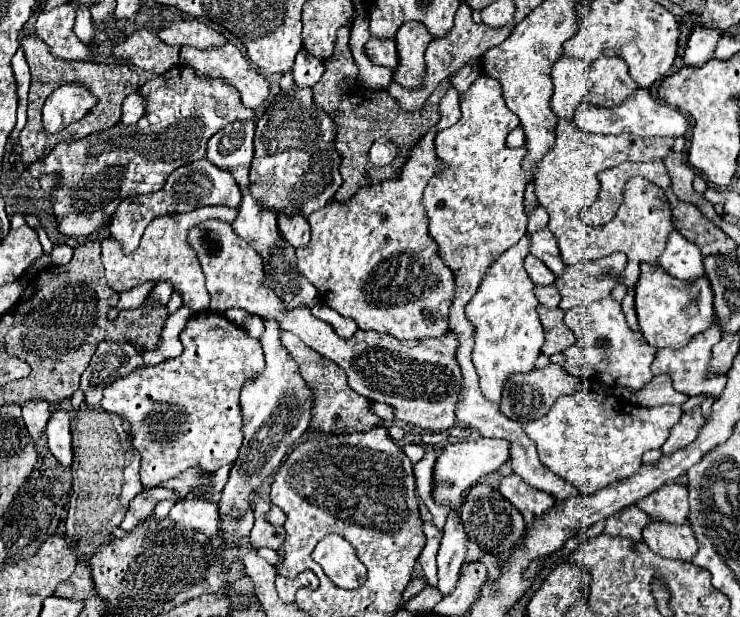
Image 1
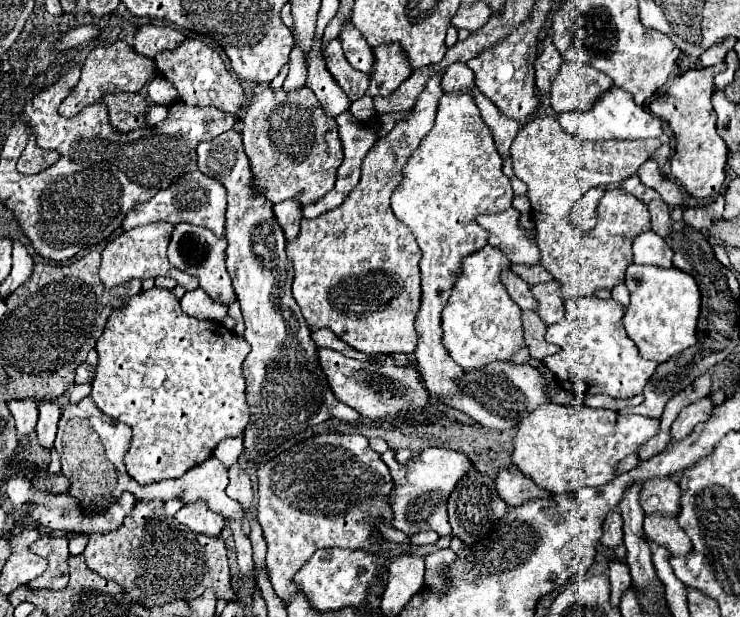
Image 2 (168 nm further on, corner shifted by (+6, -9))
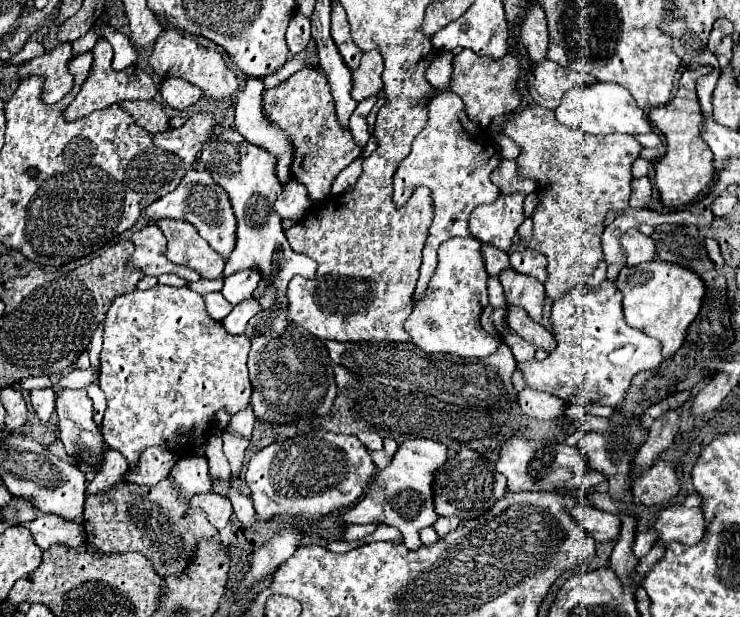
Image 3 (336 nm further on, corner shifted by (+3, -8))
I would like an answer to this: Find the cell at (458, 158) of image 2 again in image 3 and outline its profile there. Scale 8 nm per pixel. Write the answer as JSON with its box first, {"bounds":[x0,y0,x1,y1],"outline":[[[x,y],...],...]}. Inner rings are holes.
{"bounds":[393,92,501,300],"outline":[[[441,92],[429,102],[429,122],[413,140],[411,154],[399,164],[393,176],[393,204],[405,206],[409,196],[419,186],[427,186],[433,198],[433,224],[423,248],[421,276],[417,280],[415,298],[421,300],[427,292],[429,280],[437,268],[439,246],[453,236],[471,236],[469,214],[479,204],[491,204],[501,196],[501,190],[493,186],[491,174],[499,166],[501,156],[493,138],[485,128],[471,122],[463,100],[453,92]]]}

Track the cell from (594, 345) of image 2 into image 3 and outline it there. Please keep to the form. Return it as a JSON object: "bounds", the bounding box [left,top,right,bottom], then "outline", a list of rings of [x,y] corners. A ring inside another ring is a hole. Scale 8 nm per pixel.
{"bounds":[519,280,661,406],"outline":[[[605,280],[601,288],[593,290],[591,286],[577,286],[571,292],[567,292],[563,298],[553,302],[549,322],[553,326],[553,336],[557,340],[557,348],[544,360],[531,359],[525,364],[519,364],[519,370],[525,374],[525,380],[531,388],[551,392],[559,398],[563,398],[569,404],[603,404],[603,406],[617,406],[627,396],[627,390],[631,386],[631,380],[635,374],[643,370],[655,370],[661,362],[661,344],[643,334],[641,330],[635,330],[627,326],[623,318],[621,308],[621,292],[615,288],[613,282]]]}

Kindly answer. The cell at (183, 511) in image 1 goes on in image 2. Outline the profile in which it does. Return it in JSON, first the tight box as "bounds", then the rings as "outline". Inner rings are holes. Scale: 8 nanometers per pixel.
{"bounds":[174,503,226,535],"outline":[[[194,503],[194,507],[184,505],[174,517],[180,523],[188,525],[192,531],[204,533],[204,535],[220,535],[220,531],[226,525],[226,519],[222,519],[222,515],[210,511],[204,503]]]}

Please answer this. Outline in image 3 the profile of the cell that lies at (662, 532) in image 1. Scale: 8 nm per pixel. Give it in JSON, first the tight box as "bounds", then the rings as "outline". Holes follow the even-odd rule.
{"bounds":[653,504,705,546],"outline":[[[675,504],[659,512],[653,530],[659,534],[657,542],[661,544],[679,542],[679,544],[693,546],[703,538],[703,530],[705,530],[703,524],[705,520],[699,506],[687,508],[683,504]]]}

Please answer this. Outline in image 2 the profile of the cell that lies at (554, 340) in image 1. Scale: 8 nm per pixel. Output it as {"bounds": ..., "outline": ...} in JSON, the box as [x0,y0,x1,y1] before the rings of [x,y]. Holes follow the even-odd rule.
{"bounds":[522,311,558,359],"outline":[[[522,311],[522,329],[524,329],[524,341],[526,347],[530,349],[530,357],[532,359],[544,359],[552,353],[558,351],[556,345],[546,343],[544,335],[546,335],[546,325],[542,323],[542,319],[538,317],[536,311]]]}

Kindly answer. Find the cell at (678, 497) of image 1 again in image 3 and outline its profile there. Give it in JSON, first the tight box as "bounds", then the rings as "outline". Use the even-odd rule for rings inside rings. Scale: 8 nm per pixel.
{"bounds":[631,460,679,506],"outline":[[[657,460],[643,476],[631,482],[631,490],[643,506],[659,506],[677,496],[679,478],[673,466]]]}

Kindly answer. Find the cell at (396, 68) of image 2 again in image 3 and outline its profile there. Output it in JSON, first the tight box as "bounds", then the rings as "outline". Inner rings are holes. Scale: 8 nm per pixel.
{"bounds":[351,50,383,102],"outline":[[[369,50],[363,54],[359,68],[353,72],[353,90],[351,96],[361,102],[369,96],[377,96],[383,92],[383,56],[377,50]]]}

